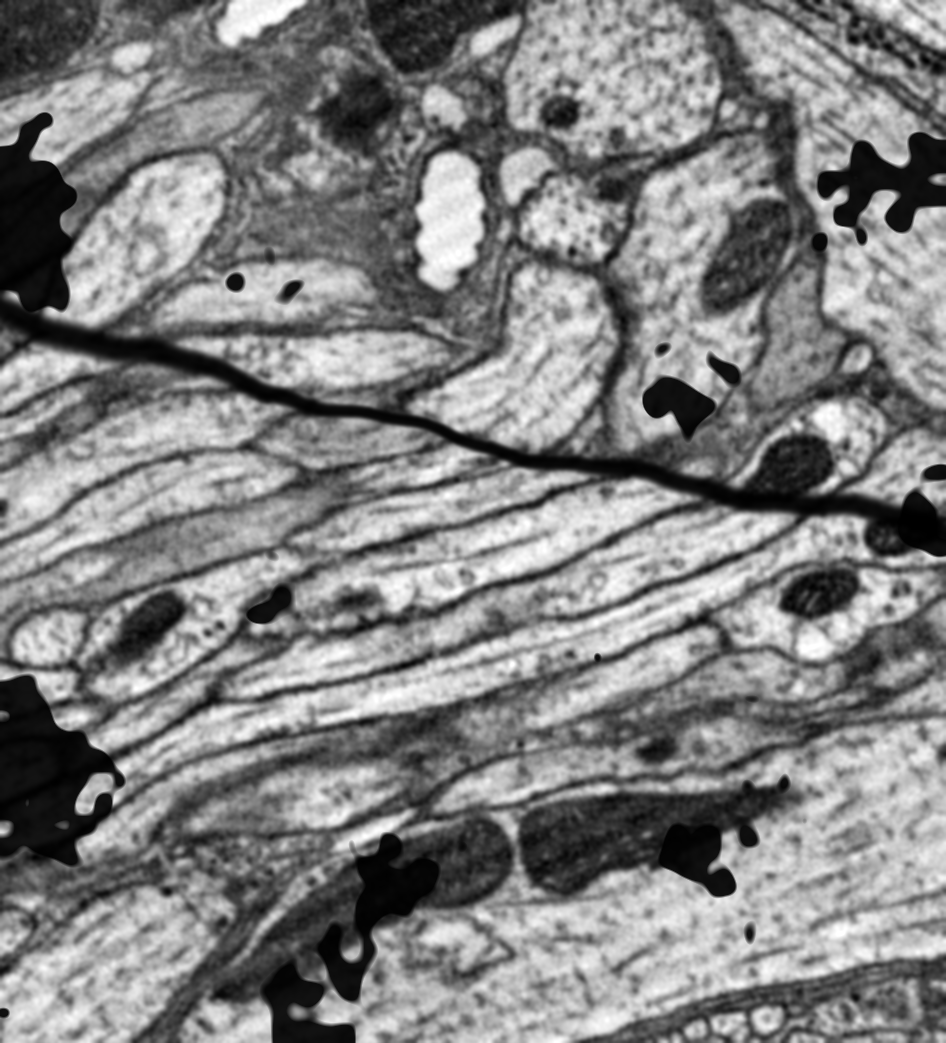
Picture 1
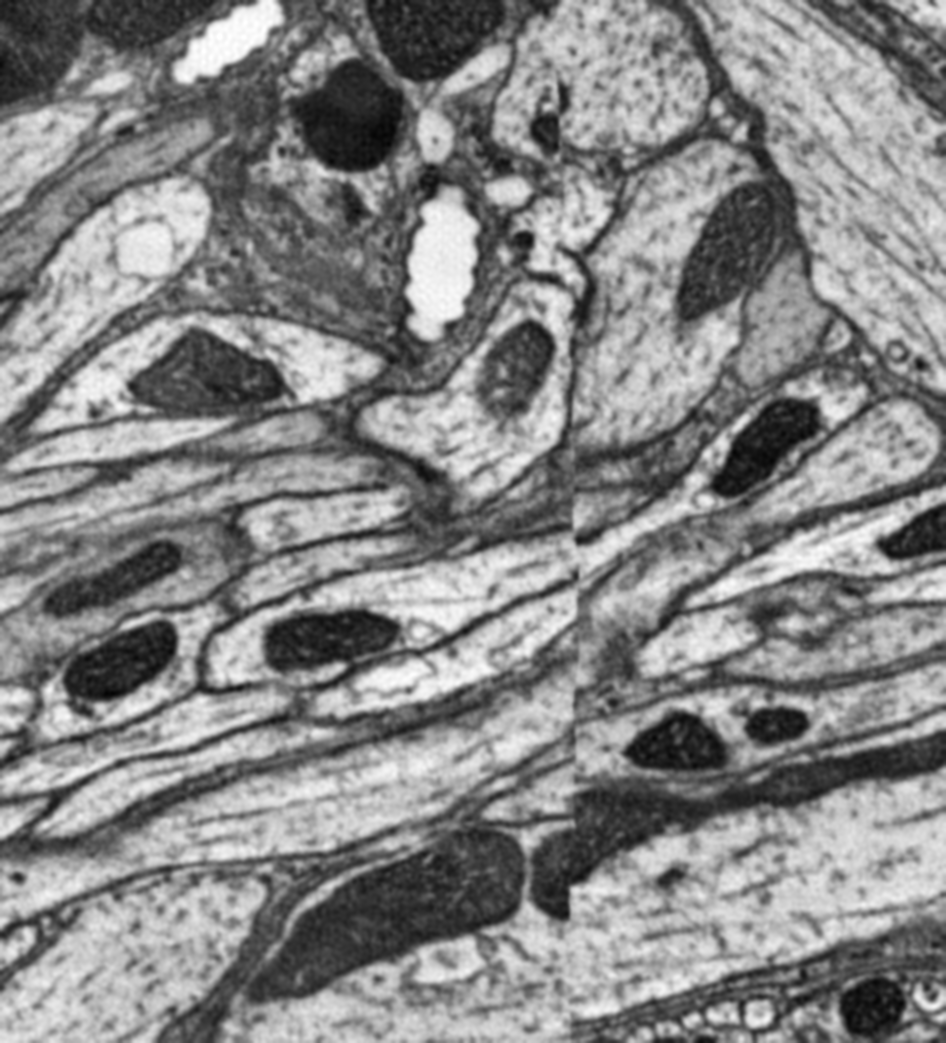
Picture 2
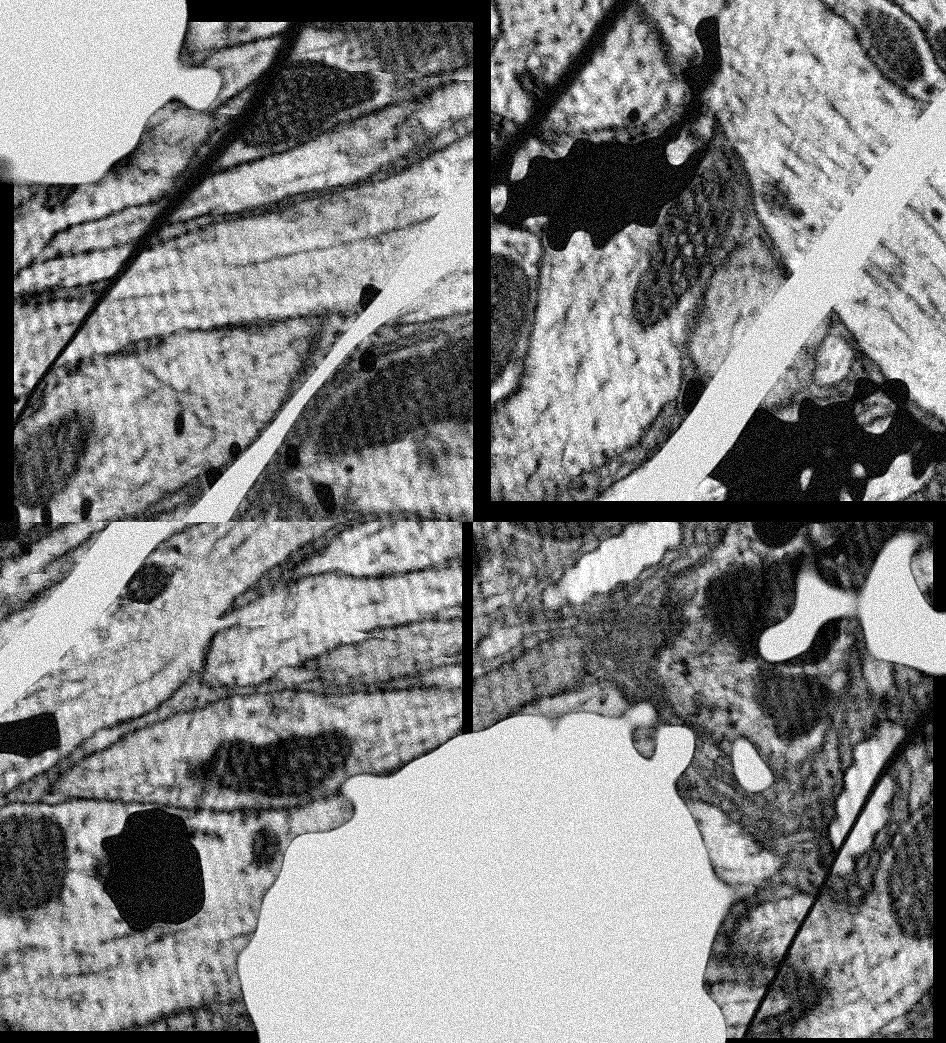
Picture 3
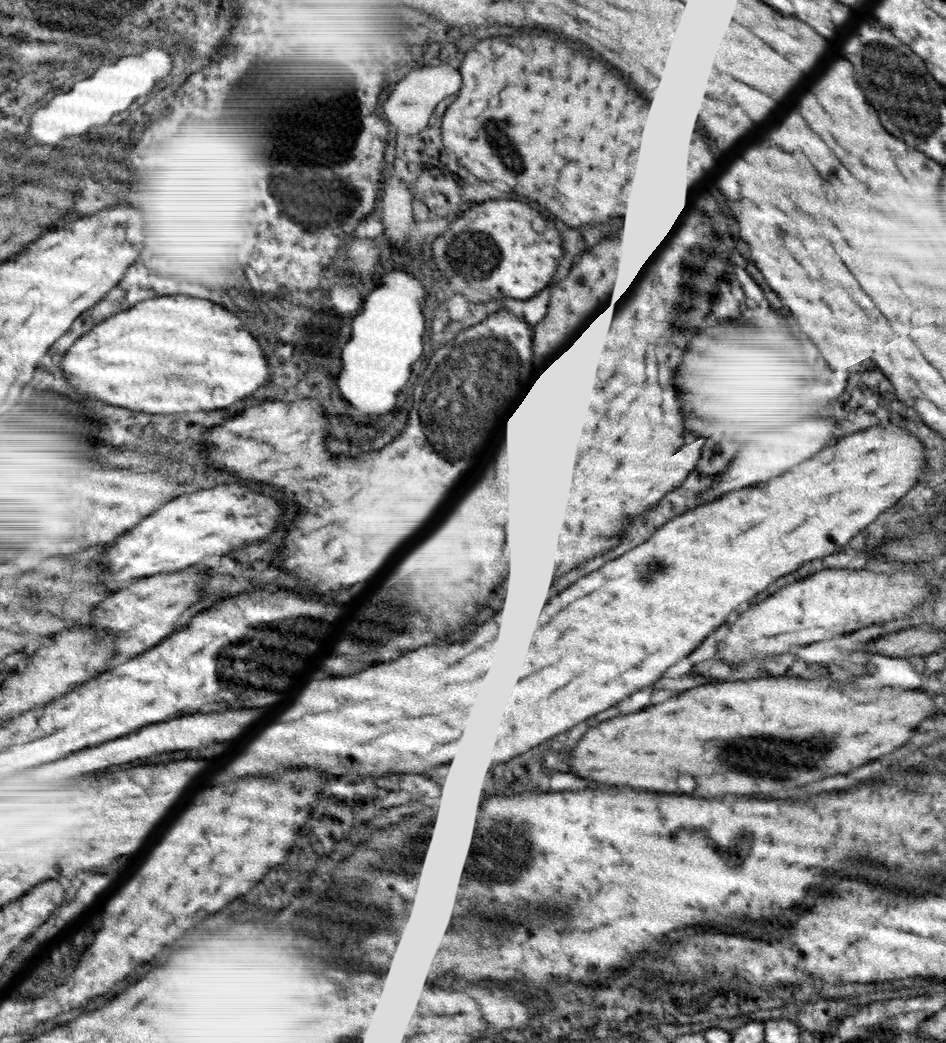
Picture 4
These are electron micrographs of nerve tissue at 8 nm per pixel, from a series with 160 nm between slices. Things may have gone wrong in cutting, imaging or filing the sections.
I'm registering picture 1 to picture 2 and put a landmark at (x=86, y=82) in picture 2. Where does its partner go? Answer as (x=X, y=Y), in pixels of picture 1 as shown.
(x=85, y=72)

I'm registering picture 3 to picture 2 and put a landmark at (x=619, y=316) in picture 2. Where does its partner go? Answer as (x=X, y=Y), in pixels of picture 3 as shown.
(x=594, y=287)

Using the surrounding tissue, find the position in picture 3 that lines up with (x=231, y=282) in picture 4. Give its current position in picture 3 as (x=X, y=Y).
(x=703, y=780)

